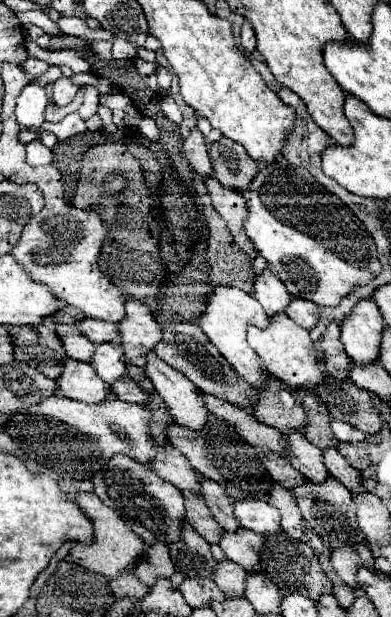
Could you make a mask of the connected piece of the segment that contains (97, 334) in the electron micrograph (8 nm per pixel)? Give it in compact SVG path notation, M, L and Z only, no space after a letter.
M82 319L76 325L94 343L106 343L106 341L118 341L120 339L116 323L106 323L106 321L98 321L98 319Z

